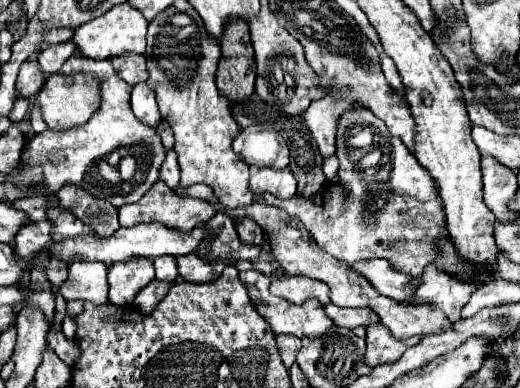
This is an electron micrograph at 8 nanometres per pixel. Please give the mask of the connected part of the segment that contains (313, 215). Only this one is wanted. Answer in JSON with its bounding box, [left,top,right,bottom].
[263,111,449,277]

